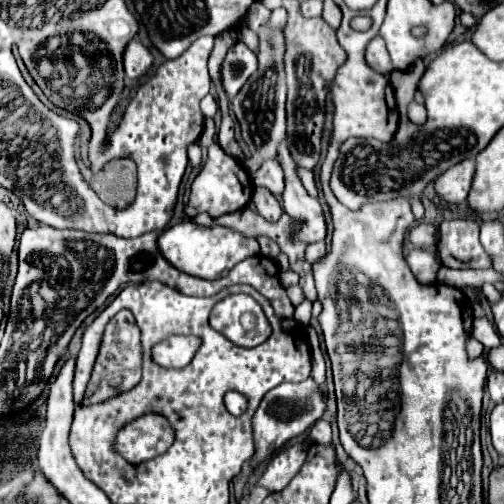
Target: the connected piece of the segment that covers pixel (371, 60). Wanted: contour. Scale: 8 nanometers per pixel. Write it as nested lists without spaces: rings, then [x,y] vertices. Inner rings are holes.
[[[376,36],[370,44],[368,44],[368,50],[366,50],[366,62],[370,68],[378,70],[380,74],[388,76],[394,68],[390,64],[390,56],[388,56],[388,50],[384,46],[384,40],[380,36]]]

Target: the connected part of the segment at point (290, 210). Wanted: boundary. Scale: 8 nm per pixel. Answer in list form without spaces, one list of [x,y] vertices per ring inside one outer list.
[[[286,140],[278,144],[278,160],[284,170],[284,194],[282,194],[282,206],[284,212],[290,214],[294,220],[302,222],[302,228],[298,232],[298,238],[306,244],[318,242],[326,238],[326,218],[322,212],[322,206],[316,198],[310,198],[304,190],[298,174],[296,174],[296,162],[292,160],[292,154],[288,150]]]

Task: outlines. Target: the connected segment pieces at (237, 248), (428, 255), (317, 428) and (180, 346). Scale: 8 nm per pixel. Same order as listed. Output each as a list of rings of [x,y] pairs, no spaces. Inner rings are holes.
[[[180,222],[168,230],[164,230],[158,238],[158,246],[164,254],[164,258],[168,258],[170,264],[174,264],[178,270],[192,274],[192,276],[200,276],[200,278],[218,278],[224,272],[228,272],[232,266],[236,266],[238,262],[260,254],[260,246],[256,238],[244,236],[236,230],[230,230],[226,226],[194,226],[192,222]]]
[[[414,248],[406,256],[406,262],[420,284],[434,284],[436,282],[436,272],[440,268],[440,260],[436,258],[436,252],[424,252],[424,250]]]
[[[320,419],[310,429],[308,434],[308,442],[316,442],[316,444],[332,444],[332,429],[330,424]]]
[[[168,336],[152,348],[152,360],[164,368],[184,368],[190,364],[198,348],[200,348],[198,336]]]

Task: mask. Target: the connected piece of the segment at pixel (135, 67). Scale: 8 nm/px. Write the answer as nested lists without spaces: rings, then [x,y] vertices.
[[[132,40],[130,46],[126,48],[126,54],[124,54],[124,70],[126,70],[126,76],[128,78],[142,78],[148,68],[152,66],[154,62],[154,56],[150,54],[150,50],[140,42],[140,40]]]

